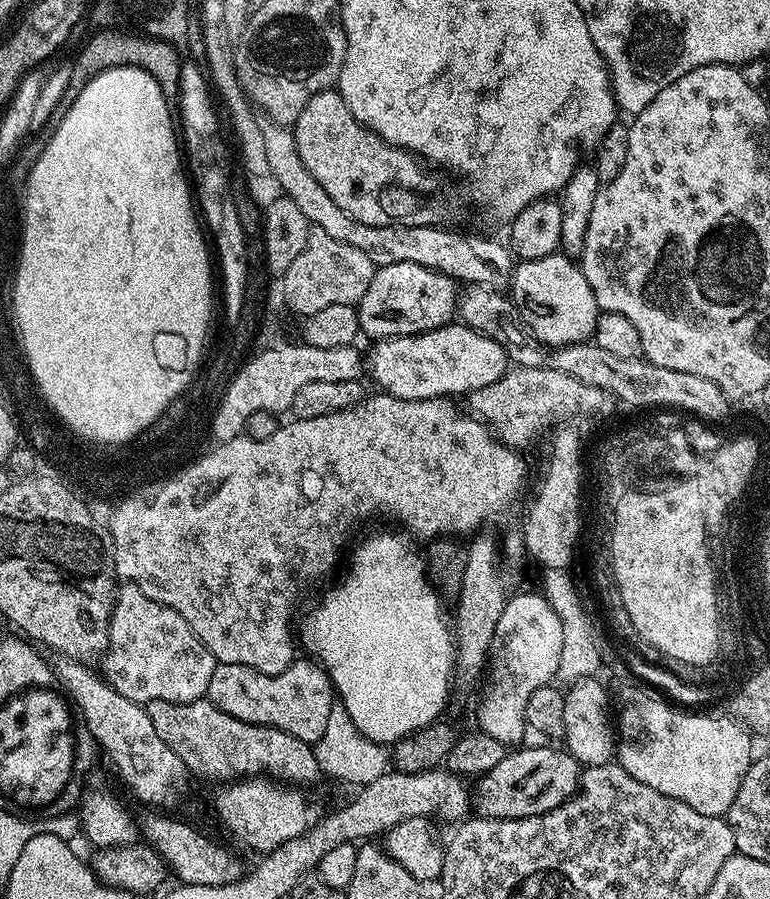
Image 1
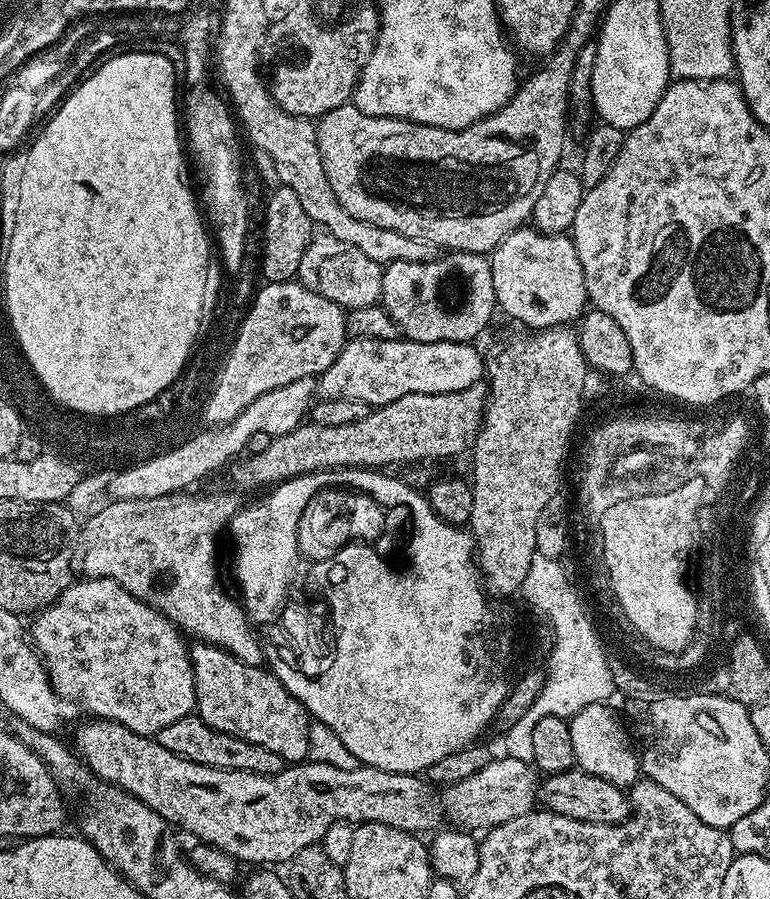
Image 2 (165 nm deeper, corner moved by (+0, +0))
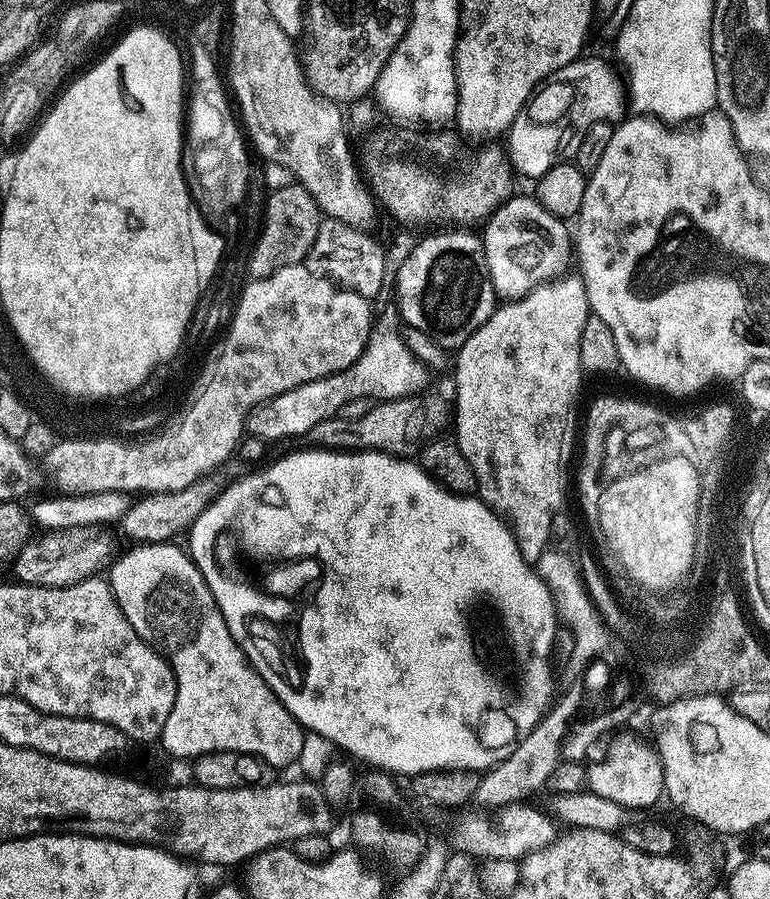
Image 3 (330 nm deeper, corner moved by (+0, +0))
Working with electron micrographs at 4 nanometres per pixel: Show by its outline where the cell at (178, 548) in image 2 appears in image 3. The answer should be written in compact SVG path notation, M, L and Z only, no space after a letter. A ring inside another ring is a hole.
M99 524L74 526L61 532L45 531L41 535L44 537L37 544L25 544L24 549L16 556L15 579L22 584L35 584L37 588L65 588L67 584L93 579L111 565L117 551L108 532L111 531Z

